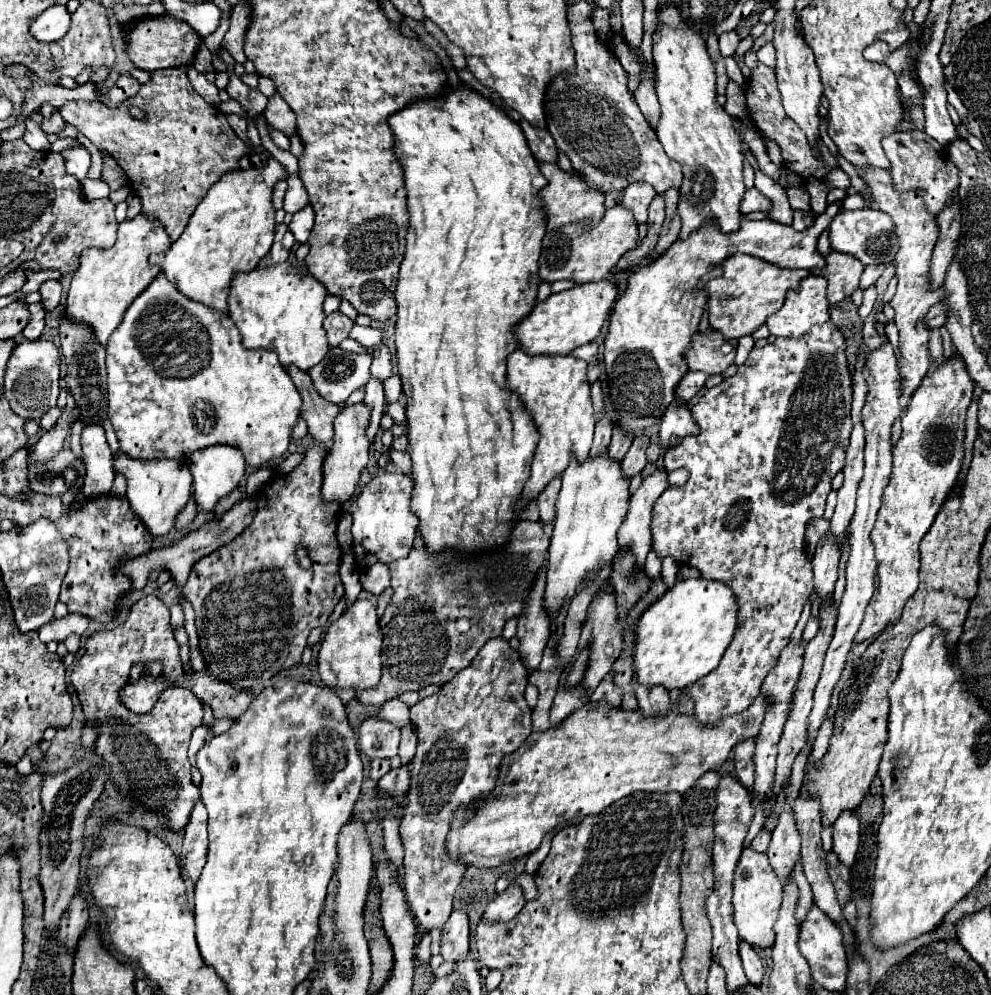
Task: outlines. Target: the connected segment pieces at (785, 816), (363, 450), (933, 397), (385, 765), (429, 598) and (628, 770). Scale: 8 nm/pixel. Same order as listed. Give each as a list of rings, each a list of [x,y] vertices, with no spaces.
[[[784,800],[784,810],[772,832],[772,842],[766,854],[778,878],[786,880],[786,876],[790,876],[792,866],[800,854],[800,834],[798,834],[796,818],[788,800]]]
[[[356,404],[350,408],[344,408],[340,416],[336,416],[334,422],[334,444],[328,450],[322,470],[324,470],[324,478],[322,478],[322,502],[330,504],[330,502],[338,502],[340,506],[344,502],[348,502],[348,498],[352,498],[360,474],[368,464],[368,452],[370,452],[370,442],[364,434],[366,426],[368,426],[368,414],[370,410],[364,404]]]
[[[956,354],[936,366],[930,376],[924,376],[922,386],[912,394],[912,400],[900,418],[902,436],[892,450],[894,468],[882,494],[882,508],[870,536],[878,562],[878,578],[874,580],[876,590],[866,606],[866,616],[854,642],[878,636],[888,624],[896,622],[906,600],[918,588],[918,544],[956,484],[964,450],[964,420],[972,396],[974,382],[962,362],[962,356]]]
[[[372,760],[372,764],[370,764],[370,778],[374,782],[378,782],[388,770],[390,770],[390,762],[388,760]]]
[[[518,520],[510,530],[508,542],[494,550],[482,550],[472,554],[462,554],[456,548],[444,548],[430,554],[422,536],[418,534],[410,554],[398,562],[390,562],[392,574],[392,600],[380,618],[384,634],[384,650],[388,650],[388,660],[382,664],[382,680],[376,690],[358,692],[358,700],[366,706],[378,706],[390,698],[400,696],[406,690],[422,690],[430,684],[444,686],[454,678],[456,672],[466,668],[478,650],[496,636],[502,636],[502,628],[510,618],[520,616],[530,586],[538,576],[538,570],[546,564],[550,546],[550,534],[542,522]]]
[[[684,692],[680,696],[680,704],[662,718],[646,718],[640,710],[628,712],[622,708],[610,708],[606,702],[588,702],[560,724],[550,726],[544,732],[532,732],[514,754],[504,758],[494,790],[486,794],[476,808],[470,810],[468,806],[460,806],[454,812],[450,832],[446,836],[446,854],[452,862],[464,862],[466,866],[476,868],[494,868],[534,852],[540,846],[542,836],[552,828],[576,822],[588,814],[598,814],[602,808],[628,794],[686,792],[706,770],[720,768],[734,744],[754,738],[760,732],[764,720],[762,710],[766,710],[766,698],[758,696],[742,714],[726,716],[712,724],[700,724],[694,718],[692,700]]]

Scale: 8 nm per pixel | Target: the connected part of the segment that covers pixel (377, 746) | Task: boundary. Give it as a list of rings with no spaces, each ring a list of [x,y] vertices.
[[[368,718],[360,724],[358,744],[360,752],[368,758],[392,758],[398,754],[400,728],[378,718]]]

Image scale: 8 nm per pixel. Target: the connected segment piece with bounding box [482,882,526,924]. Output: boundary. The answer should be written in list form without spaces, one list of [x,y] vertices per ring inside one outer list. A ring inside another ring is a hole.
[[[510,882],[510,886],[506,888],[506,892],[498,894],[486,908],[482,922],[510,922],[524,906],[524,896],[522,896],[522,888],[516,882]]]

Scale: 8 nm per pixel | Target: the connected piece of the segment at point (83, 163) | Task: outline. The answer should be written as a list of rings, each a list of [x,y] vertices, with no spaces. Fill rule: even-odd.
[[[70,148],[62,152],[64,160],[66,160],[66,172],[72,174],[74,178],[78,178],[78,182],[82,182],[84,178],[88,178],[88,170],[90,170],[90,152],[86,148]]]

